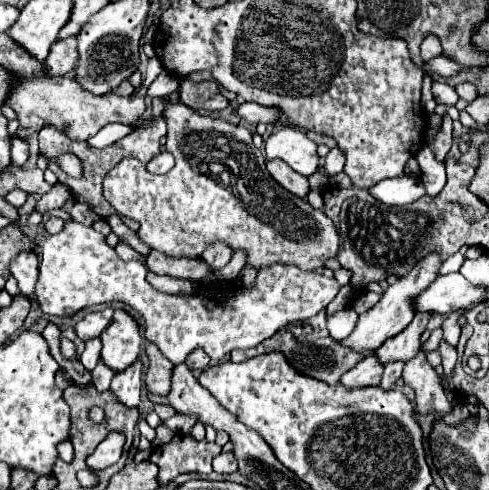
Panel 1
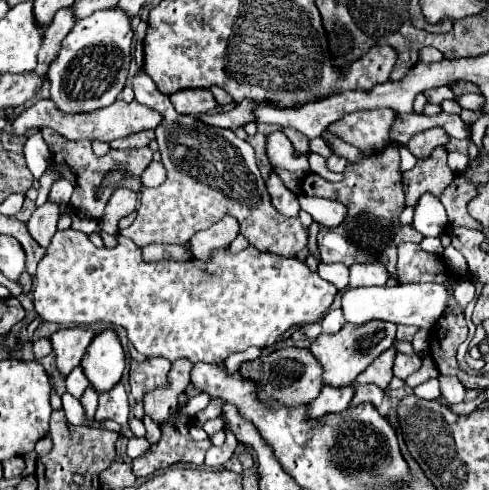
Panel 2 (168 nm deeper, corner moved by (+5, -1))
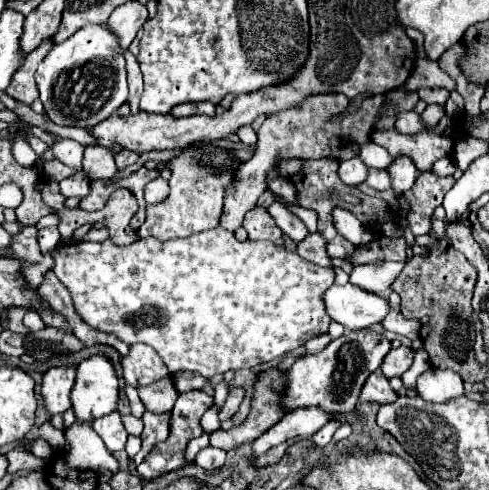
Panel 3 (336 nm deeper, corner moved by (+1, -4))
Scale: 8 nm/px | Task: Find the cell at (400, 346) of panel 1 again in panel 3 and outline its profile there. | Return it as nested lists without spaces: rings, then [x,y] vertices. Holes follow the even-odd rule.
[[[381,370],[371,372],[369,378],[365,380],[365,386],[361,390],[359,396],[361,402],[377,402],[377,404],[391,404],[393,400],[397,400],[395,390],[389,386],[389,380],[385,376],[381,376]]]

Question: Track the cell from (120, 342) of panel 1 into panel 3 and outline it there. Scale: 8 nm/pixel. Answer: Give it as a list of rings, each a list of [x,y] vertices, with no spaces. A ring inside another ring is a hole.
[[[97,354],[77,366],[75,384],[71,390],[71,406],[77,422],[93,422],[117,410],[119,380],[113,364]]]

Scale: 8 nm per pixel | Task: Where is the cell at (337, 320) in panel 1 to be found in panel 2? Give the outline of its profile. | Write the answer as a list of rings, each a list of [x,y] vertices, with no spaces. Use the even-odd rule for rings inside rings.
[[[337,307],[337,309],[331,309],[323,321],[321,321],[321,327],[323,327],[323,333],[337,333],[341,327],[345,325],[345,317],[343,317],[343,311]]]

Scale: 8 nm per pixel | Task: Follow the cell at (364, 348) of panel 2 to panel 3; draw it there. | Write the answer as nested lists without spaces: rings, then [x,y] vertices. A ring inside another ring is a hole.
[[[355,330],[333,340],[319,354],[301,356],[285,372],[287,384],[283,390],[281,408],[287,414],[297,408],[311,408],[311,406],[317,406],[331,416],[351,412],[359,400],[359,392],[367,376],[381,366],[381,360],[385,358],[385,352],[389,350],[391,350],[391,344],[383,334],[377,334],[371,330]]]

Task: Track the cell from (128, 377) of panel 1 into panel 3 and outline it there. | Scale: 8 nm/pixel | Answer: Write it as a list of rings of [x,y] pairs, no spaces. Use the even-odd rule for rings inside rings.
[[[113,412],[111,416],[99,418],[91,426],[99,434],[99,438],[105,442],[105,446],[107,446],[109,452],[117,452],[117,450],[125,448],[127,432],[125,432],[125,428],[121,428],[119,412]]]

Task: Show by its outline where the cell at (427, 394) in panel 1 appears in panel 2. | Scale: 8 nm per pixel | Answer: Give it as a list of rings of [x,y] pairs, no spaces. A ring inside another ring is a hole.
[[[397,353],[397,357],[395,357],[395,367],[393,367],[395,377],[399,377],[399,379],[405,381],[411,373],[415,373],[415,371],[419,371],[419,369],[421,369],[421,357],[419,357],[419,355],[409,357],[409,355]]]

